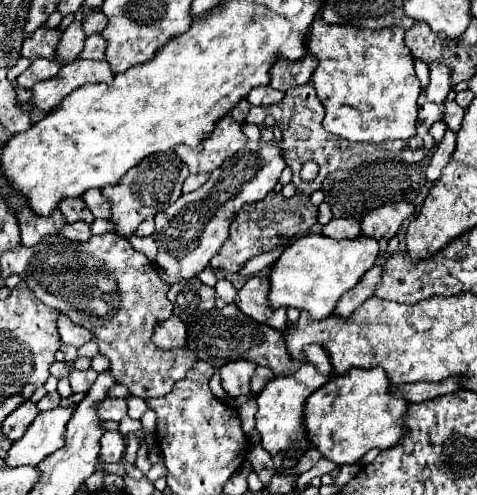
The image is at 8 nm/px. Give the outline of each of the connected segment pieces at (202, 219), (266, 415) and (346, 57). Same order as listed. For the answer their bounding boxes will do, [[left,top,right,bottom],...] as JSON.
[[153,122,285,284],[255,344,331,460],[309,18,421,144]]

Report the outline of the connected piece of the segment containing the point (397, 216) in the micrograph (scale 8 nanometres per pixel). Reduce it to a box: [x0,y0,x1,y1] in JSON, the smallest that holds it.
[361,202,413,238]

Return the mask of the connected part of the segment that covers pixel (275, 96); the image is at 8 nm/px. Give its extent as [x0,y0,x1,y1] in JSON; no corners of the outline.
[247,86,283,106]

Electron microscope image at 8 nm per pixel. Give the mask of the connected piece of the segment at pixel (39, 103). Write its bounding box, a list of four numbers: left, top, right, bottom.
[29,60,113,112]

